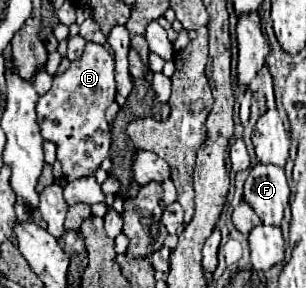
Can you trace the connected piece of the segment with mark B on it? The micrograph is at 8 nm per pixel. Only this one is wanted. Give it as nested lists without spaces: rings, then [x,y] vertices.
[[[87,42],[83,56],[73,60],[63,74],[53,76],[51,90],[37,102],[41,136],[57,144],[57,158],[63,164],[65,180],[93,174],[109,156],[111,134],[105,120],[105,110],[115,100],[113,68],[113,56],[101,44]]]

